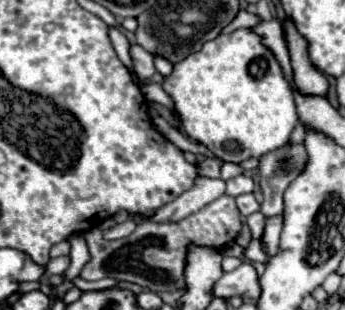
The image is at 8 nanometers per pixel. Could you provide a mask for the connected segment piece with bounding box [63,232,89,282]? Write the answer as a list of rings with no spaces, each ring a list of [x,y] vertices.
[[[77,232],[77,234],[73,234],[71,238],[69,238],[69,244],[71,244],[71,266],[63,272],[63,278],[65,278],[65,282],[69,282],[69,280],[73,280],[79,272],[81,272],[81,268],[83,268],[83,264],[89,260],[89,252],[87,252],[87,244],[85,244],[85,238],[83,238],[83,234],[81,232]]]

